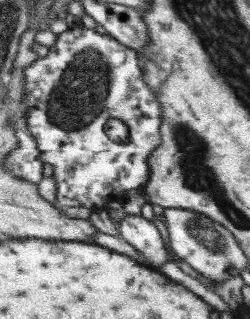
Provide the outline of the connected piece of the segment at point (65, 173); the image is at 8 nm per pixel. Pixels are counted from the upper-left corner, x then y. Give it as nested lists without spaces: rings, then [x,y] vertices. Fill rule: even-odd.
[[[85,27],[69,29],[58,34],[55,44],[50,47],[48,56],[44,58],[38,58],[36,62],[32,63],[25,70],[25,104],[29,107],[27,114],[27,123],[32,136],[36,138],[39,150],[41,151],[42,162],[51,164],[53,166],[53,178],[55,179],[55,185],[57,187],[56,198],[59,205],[63,208],[68,206],[84,206],[90,210],[95,209],[102,210],[112,200],[120,200],[123,196],[123,192],[126,190],[137,189],[142,191],[146,184],[150,182],[150,175],[153,171],[150,170],[150,157],[152,157],[154,150],[157,150],[158,146],[161,146],[162,136],[162,110],[160,110],[160,104],[154,96],[154,92],[150,90],[150,86],[145,82],[144,72],[142,72],[141,66],[142,60],[138,58],[137,51],[125,43],[121,43],[118,39],[114,39],[108,34],[99,34],[98,32]],[[114,118],[124,120],[128,127],[130,127],[130,142],[127,144],[119,144],[107,136],[106,123]]]

